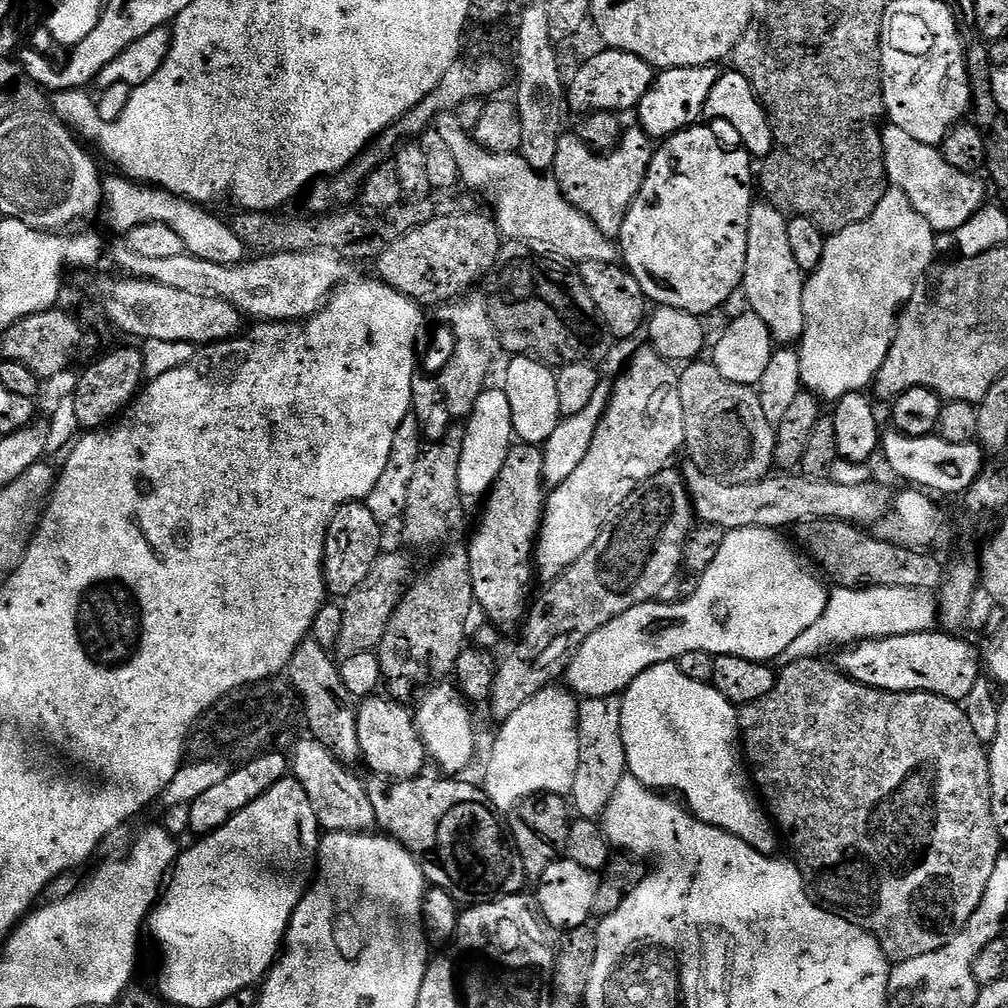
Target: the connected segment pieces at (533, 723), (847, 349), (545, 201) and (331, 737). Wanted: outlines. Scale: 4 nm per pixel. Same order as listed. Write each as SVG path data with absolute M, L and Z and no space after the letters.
M549 686L534 694L510 718L499 725L500 733L492 744L488 765L484 768L482 787L489 804L497 813L507 814L526 798L542 796L545 792L567 797L574 786L575 770L578 768L579 708L577 697L563 687Z
M889 187L870 218L825 239L822 262L804 282L804 335L798 341L800 382L813 396L835 402L851 392L864 392L867 384L869 387L875 381L890 354L901 308L937 259L936 238L930 222L918 214L910 198L902 190Z
M453 111L436 116L432 128L453 153L461 183L484 194L494 204L492 212L501 237L513 243L548 246L555 257L572 260L574 264L586 261L612 264L619 259L617 243L602 234L590 218L565 198L554 176L534 171L519 153L486 151L462 128Z
M311 638L303 640L298 646L298 650L294 650L294 654L290 658L286 669L287 679L290 681L297 697L302 701L302 712L304 708L304 716L308 719L308 728L311 739L317 740L322 746L326 746L326 750L330 750L332 755L345 766L352 766L355 760L361 759L360 747L358 746L358 734L356 730L356 708L350 703L346 686L342 686L342 678L337 661L330 657L329 649L318 646L318 642L314 642Z

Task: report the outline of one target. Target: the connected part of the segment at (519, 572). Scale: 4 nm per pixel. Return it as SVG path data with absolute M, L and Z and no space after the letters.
M513 443L498 478L486 493L484 513L472 536L472 544L467 545L472 599L479 611L480 608L484 611L488 619L485 621L501 633L515 633L530 611L532 576L534 580L532 563L546 503L543 457L543 451L535 444Z

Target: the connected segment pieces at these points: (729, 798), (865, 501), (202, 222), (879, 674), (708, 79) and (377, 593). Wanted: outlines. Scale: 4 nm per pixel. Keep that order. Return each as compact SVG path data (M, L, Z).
M669 662L638 674L638 678L634 678L634 682L624 689L620 706L621 740L624 743L626 772L631 779L643 788L660 794L677 792L687 811L696 819L729 832L763 856L773 855L777 851L777 833L754 791L751 775L746 771L742 759L737 705L722 698L722 694L718 694L711 683L694 682L694 678L686 678L686 674L682 674L675 663Z
M691 462L685 464L682 475L684 485L688 488L688 496L692 500L695 519L699 523L713 524L725 530L734 528L788 530L788 527L791 529L793 526L805 524L807 520L844 520L847 524L857 526L876 526L884 519L894 499L893 493L888 493L880 484L865 482L856 486L844 486L829 478L816 480L813 476L803 474L769 474L763 480L755 480L749 484L723 484L718 478L703 472L698 465Z
M115 174L103 181L102 184L102 209L104 208L104 220L120 234L126 234L134 230L134 226L146 222L162 222L178 234L184 243L184 251L189 256L206 258L206 262L218 262L219 264L239 264L245 259L246 249L243 242L234 234L231 223L219 220L205 205L188 200L184 196L175 196L164 188L149 186L143 182L137 182L123 174Z
M943 630L862 640L835 653L835 667L862 686L883 692L929 692L964 702L982 676L982 652L968 640Z
M707 64L706 66L690 66L689 68L666 68L653 79L650 90L646 90L640 99L639 127L644 129L653 141L663 142L669 136L684 131L701 123L706 98L710 98L710 90L714 90L714 82L718 82L721 69Z
M382 552L371 566L366 578L362 580L343 599L342 632L336 647L336 654L340 660L352 658L360 654L377 649L385 633L393 610L397 608L407 584L411 581L413 572L409 558L400 552Z

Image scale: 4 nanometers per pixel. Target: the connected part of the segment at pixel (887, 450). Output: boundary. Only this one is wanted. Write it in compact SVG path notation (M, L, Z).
M895 430L885 431L882 436L882 457L892 467L896 476L909 480L909 485L929 493L941 492L944 496L956 496L967 492L986 467L985 449L979 443L951 444L935 434L907 436Z

